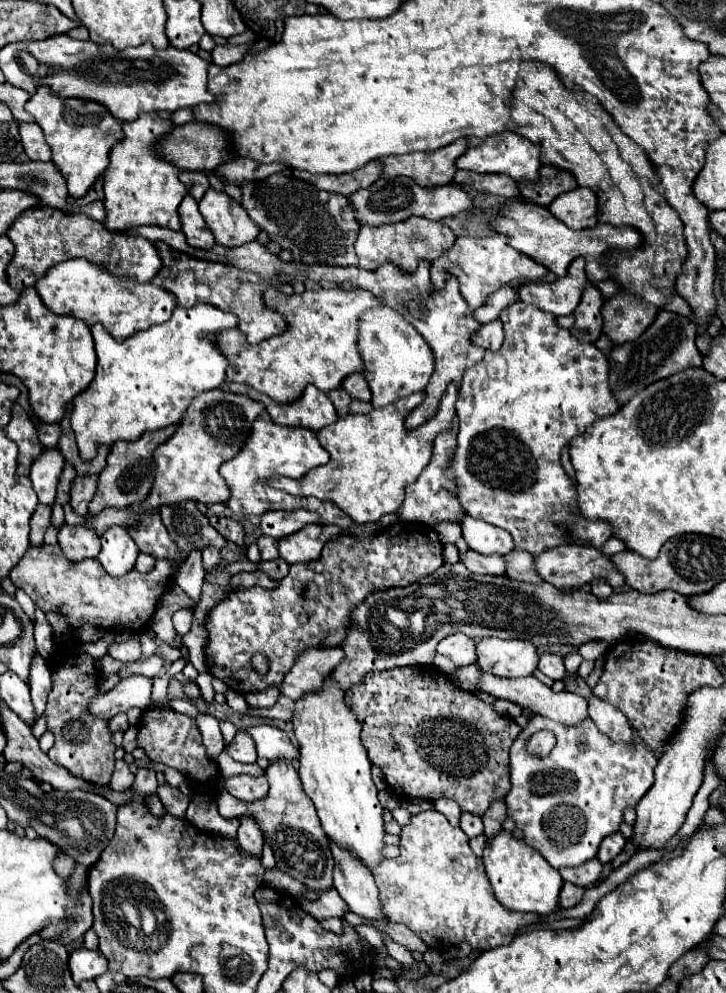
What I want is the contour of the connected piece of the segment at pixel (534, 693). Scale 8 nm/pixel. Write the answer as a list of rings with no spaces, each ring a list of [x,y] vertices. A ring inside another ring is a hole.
[[[482,673],[480,691],[486,691],[486,693],[498,697],[498,699],[506,699],[506,701],[518,703],[520,707],[524,707],[524,709],[528,709],[532,713],[550,717],[552,721],[556,721],[560,725],[566,725],[566,727],[576,727],[588,717],[588,703],[580,695],[574,695],[570,691],[554,693],[550,687],[546,687],[544,683],[540,683],[532,675],[530,677],[522,677],[522,679],[494,679],[494,675]]]

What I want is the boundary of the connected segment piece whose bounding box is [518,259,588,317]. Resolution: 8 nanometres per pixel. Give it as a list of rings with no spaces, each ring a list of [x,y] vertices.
[[[574,259],[568,267],[568,275],[556,279],[554,283],[534,283],[526,281],[520,285],[518,295],[522,303],[534,305],[552,315],[570,315],[580,303],[582,291],[588,279],[584,273],[584,259]]]

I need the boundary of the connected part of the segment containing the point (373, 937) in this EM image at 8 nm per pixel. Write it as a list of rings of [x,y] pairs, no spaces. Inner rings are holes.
[[[356,927],[356,931],[358,931],[370,945],[374,945],[374,947],[386,947],[382,933],[376,931],[374,927]]]

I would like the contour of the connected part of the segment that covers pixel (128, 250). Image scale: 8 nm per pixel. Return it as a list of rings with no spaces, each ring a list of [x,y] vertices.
[[[32,207],[26,209],[10,227],[6,233],[10,241],[16,247],[16,253],[6,269],[8,283],[16,291],[22,291],[24,287],[34,287],[34,283],[56,263],[68,261],[68,259],[86,259],[118,277],[138,279],[140,283],[146,283],[152,279],[152,275],[158,273],[158,267],[162,261],[158,259],[158,251],[154,251],[154,245],[144,237],[134,235],[116,235],[104,229],[102,223],[86,217],[84,213],[66,215],[52,207]]]

